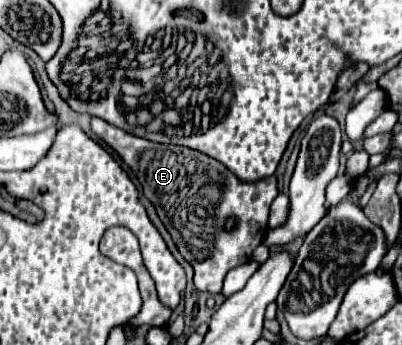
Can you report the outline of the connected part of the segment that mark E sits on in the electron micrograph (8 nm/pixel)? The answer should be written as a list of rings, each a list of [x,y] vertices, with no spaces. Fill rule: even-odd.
[[[99,118],[91,120],[91,128],[129,164],[139,178],[143,194],[153,202],[177,250],[193,266],[195,288],[219,294],[225,274],[251,260],[253,250],[263,242],[269,206],[279,194],[275,176],[241,182],[221,162],[197,150],[173,144],[155,144],[127,134],[125,130]]]

